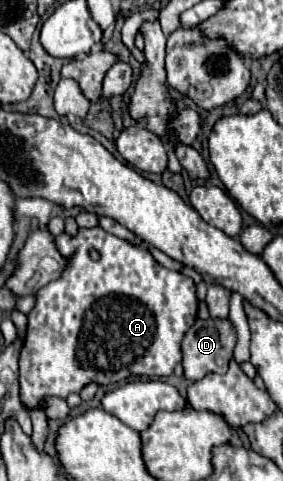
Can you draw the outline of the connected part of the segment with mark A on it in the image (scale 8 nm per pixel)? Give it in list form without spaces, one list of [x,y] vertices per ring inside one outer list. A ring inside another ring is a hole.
[[[100,226],[78,228],[76,236],[62,232],[54,236],[54,242],[62,256],[72,256],[72,264],[58,280],[36,292],[36,304],[28,314],[28,330],[19,357],[20,396],[24,406],[36,408],[46,396],[66,398],[72,392],[80,392],[88,382],[120,384],[142,376],[170,376],[182,360],[180,342],[184,332],[194,324],[198,312],[192,278],[160,266],[148,248],[108,234]],[[90,250],[96,250],[100,258],[92,260]]]

